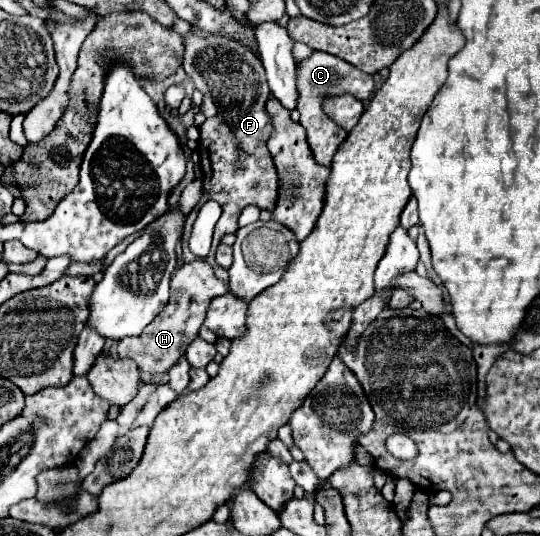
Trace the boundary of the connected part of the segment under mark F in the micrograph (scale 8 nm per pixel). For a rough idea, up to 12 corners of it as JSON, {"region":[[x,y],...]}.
{"region":[[184,34],[182,68],[204,94],[201,206],[238,230],[254,204],[274,210],[278,172],[270,88],[258,56],[230,38]]}

